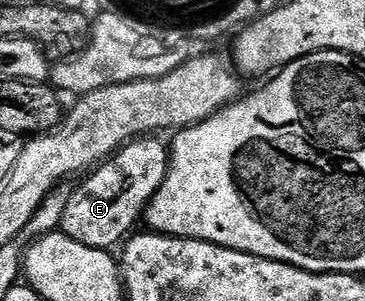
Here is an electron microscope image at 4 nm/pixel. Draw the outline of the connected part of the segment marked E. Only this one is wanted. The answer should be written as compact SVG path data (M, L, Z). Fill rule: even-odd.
M156 136L135 139L89 173L66 204L63 233L69 234L76 242L85 242L99 250L119 247L136 228L136 222L139 223L149 201L168 174L170 152L158 139Z

